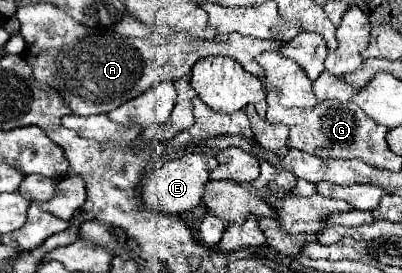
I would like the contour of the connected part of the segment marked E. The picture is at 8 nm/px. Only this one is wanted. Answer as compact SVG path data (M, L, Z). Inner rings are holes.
M191 152L191 154L185 154L181 158L165 162L161 168L157 168L149 176L149 182L143 188L145 206L149 210L159 212L159 214L173 214L173 216L183 214L183 212L191 212L193 208L201 206L203 190L209 182L209 174L215 166L219 166L219 162L209 152Z

